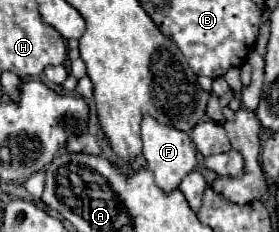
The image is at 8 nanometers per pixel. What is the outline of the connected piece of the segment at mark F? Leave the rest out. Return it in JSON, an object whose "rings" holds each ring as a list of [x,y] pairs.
{"rings":[[[144,116],[142,120],[142,142],[144,142],[144,158],[146,158],[146,166],[148,170],[154,174],[156,184],[168,194],[172,190],[178,190],[182,178],[190,172],[196,170],[198,160],[196,160],[196,146],[190,140],[190,136],[186,132],[180,132],[172,126],[164,126],[158,124],[154,118]]]}

